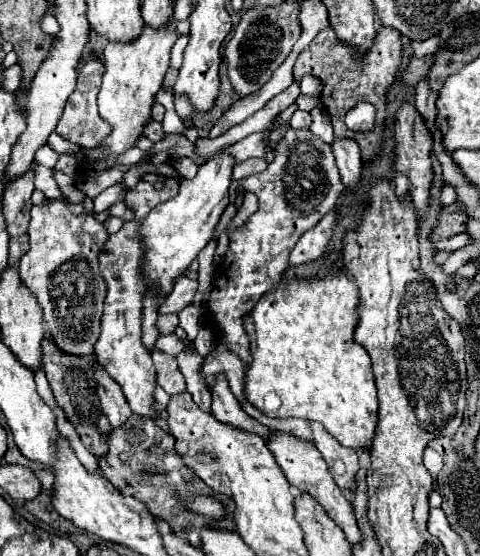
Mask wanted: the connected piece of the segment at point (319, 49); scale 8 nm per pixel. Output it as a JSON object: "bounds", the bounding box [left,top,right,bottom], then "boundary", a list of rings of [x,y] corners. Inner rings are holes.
{"bounds":[293,27,401,163],"boundary":[[[331,27],[323,29],[297,57],[293,75],[297,81],[303,77],[303,73],[313,73],[323,83],[323,93],[319,97],[325,113],[331,119],[331,125],[335,129],[337,139],[353,139],[361,147],[363,163],[373,161],[383,145],[383,129],[385,129],[385,105],[387,105],[387,91],[393,83],[401,79],[401,35],[397,31],[391,31],[391,27],[381,27],[379,35],[375,37],[375,43],[371,51],[363,57],[363,63],[355,59],[353,51],[347,49],[345,43],[339,43],[337,35],[331,31]],[[359,101],[373,103],[377,107],[377,127],[371,133],[353,133],[345,125],[345,113],[355,107]]]}

